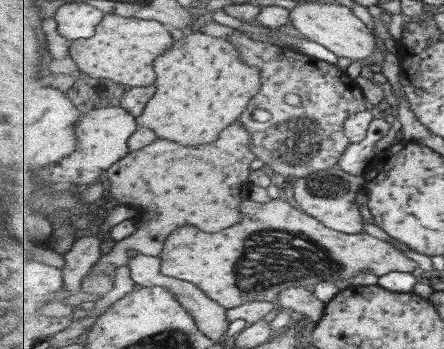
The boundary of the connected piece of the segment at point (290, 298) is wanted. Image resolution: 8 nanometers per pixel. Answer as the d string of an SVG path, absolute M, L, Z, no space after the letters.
M300 286L288 288L281 292L277 305L278 308L290 312L302 313L314 323L323 319L326 310L325 302L321 302L310 289L301 288Z

